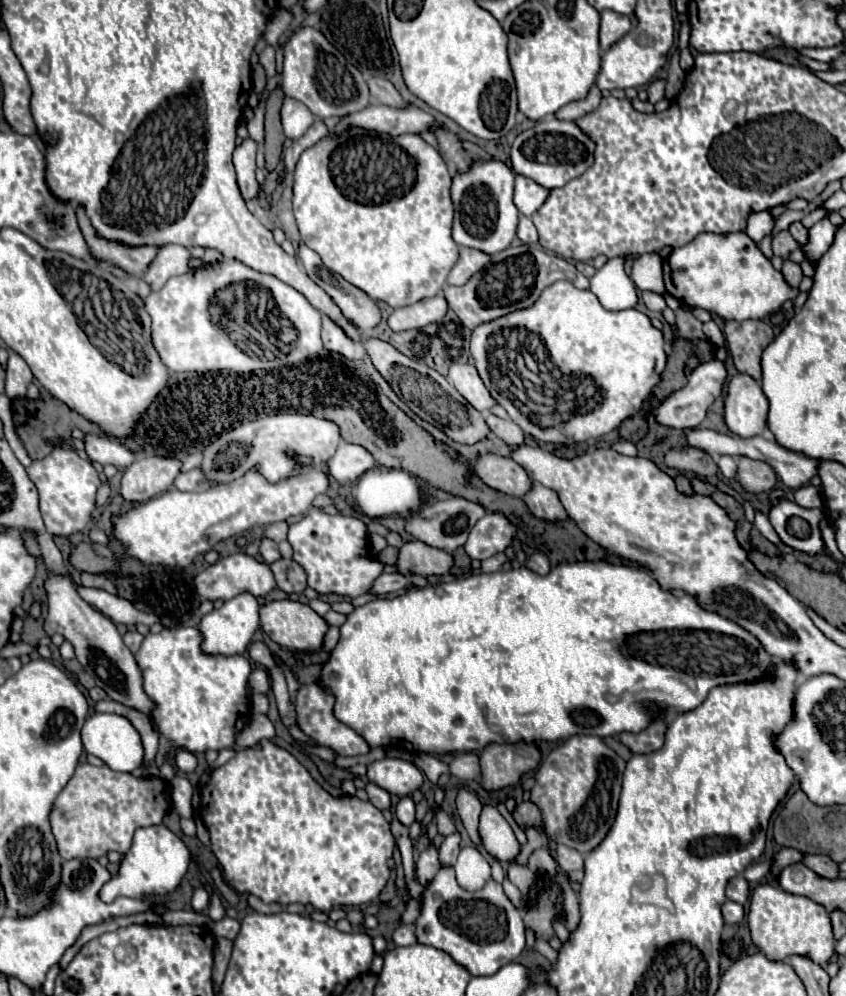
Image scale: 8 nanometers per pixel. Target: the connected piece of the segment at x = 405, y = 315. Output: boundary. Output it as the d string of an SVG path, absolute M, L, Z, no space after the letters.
M433 296L427 300L421 300L417 304L397 308L387 324L393 332L403 332L403 330L413 330L413 328L423 328L433 322L441 322L441 318L447 312L447 300L443 296Z

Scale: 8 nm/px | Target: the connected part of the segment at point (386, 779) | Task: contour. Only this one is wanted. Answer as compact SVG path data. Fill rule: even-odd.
M385 758L369 764L367 776L373 784L397 796L409 796L411 792L423 786L421 770L411 762L403 762L395 758Z

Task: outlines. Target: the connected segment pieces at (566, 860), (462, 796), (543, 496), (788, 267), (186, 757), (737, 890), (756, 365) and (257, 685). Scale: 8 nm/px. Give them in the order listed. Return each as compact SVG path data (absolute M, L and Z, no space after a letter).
M557 846L557 864L561 872L569 874L573 870L583 868L583 856L577 854L577 850L569 850L567 846Z
M459 790L459 796L457 796L457 814L461 816L473 844L479 848L479 850L485 850L483 848L483 842L481 842L481 836L479 836L479 816L481 816L481 810L483 810L483 804L479 802L479 798L467 790Z
M533 482L531 490L523 496L523 502L527 504L527 508L533 512L533 516L541 518L541 520L565 520L565 508L561 506L557 494L545 486L541 486L539 482Z
M785 258L781 272L783 272L785 280L787 280L791 286L799 286L799 282L803 280L803 270L801 270L801 266L799 266L797 262L789 260L789 258Z
M181 750L181 752L177 752L177 756L175 756L175 764L177 764L177 768L179 768L181 772L193 772L195 766L197 766L197 758L195 758L191 752Z
M735 876L729 884L727 884L727 898L737 902L737 904L745 904L749 898L749 884L743 876Z
M727 320L723 334L737 370L753 376L755 380L761 380L761 354L775 338L773 328L763 320Z
M253 670L251 678L249 678L249 686L253 692L269 692L269 678L265 670Z

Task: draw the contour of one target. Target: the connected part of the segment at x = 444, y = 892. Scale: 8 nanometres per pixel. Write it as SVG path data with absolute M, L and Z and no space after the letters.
M443 866L427 884L421 898L421 914L415 920L419 944L447 952L471 976L493 976L525 950L523 914L507 898L493 878L475 892L459 886L453 866Z

